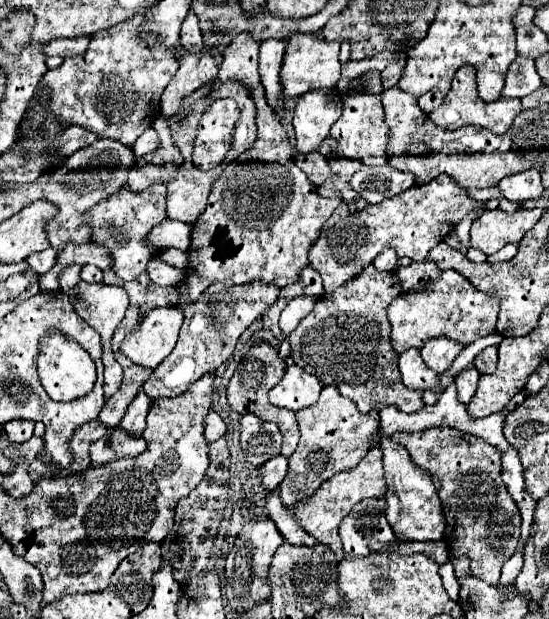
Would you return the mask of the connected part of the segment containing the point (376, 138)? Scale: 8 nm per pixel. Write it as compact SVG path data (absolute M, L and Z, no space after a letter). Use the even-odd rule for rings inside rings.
M366 93L348 95L344 99L342 115L332 125L330 135L340 143L340 149L348 159L358 159L360 163L366 163L366 165L386 165L390 161L390 157L386 155L390 131L386 127L384 107L378 95L366 95Z

